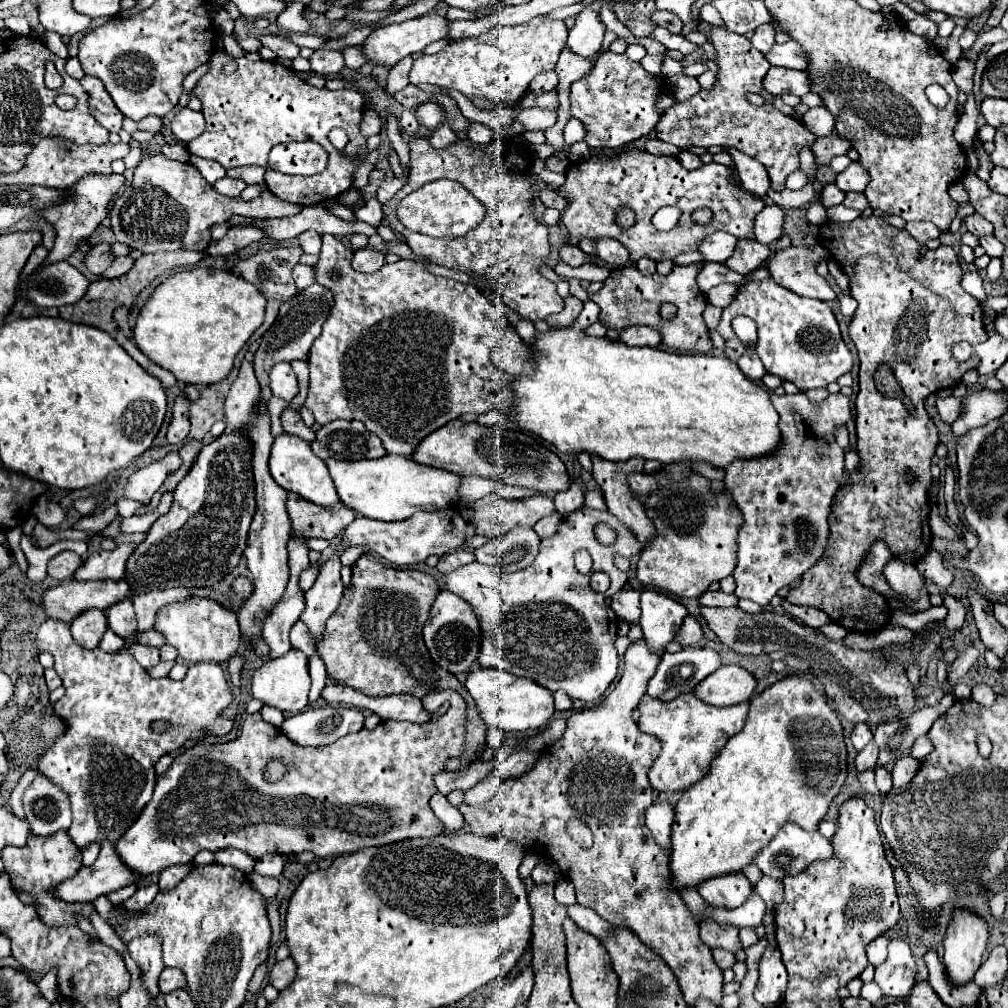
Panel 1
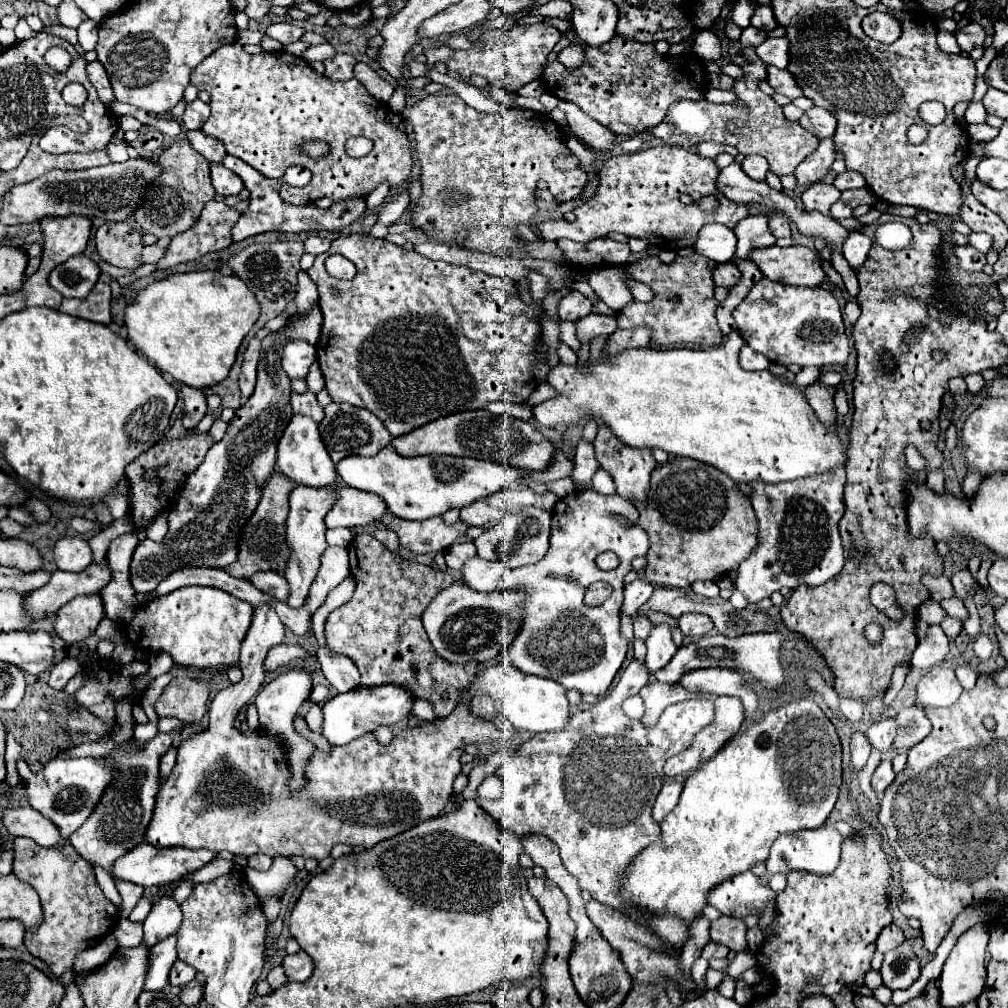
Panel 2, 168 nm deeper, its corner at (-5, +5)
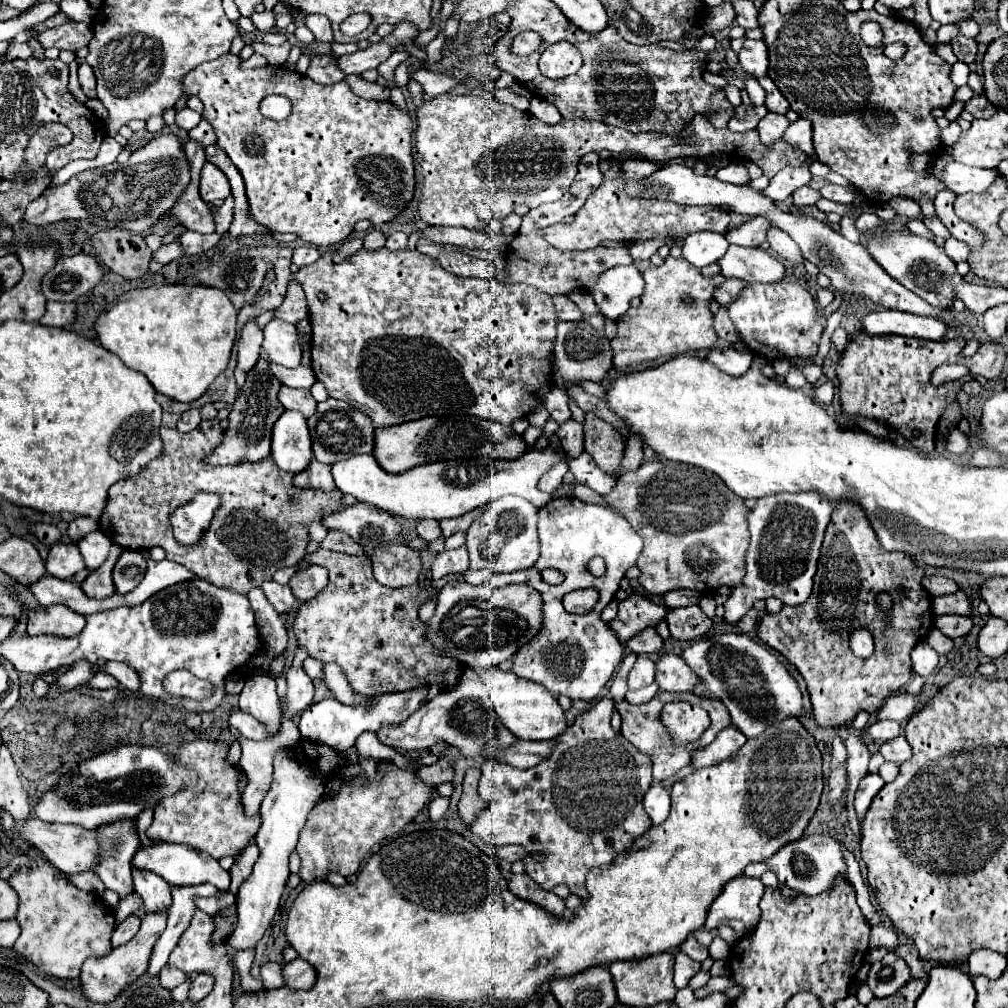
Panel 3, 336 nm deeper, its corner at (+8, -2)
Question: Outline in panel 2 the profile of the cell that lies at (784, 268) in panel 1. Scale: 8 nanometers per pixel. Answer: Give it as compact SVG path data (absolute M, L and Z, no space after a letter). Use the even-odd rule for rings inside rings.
M771 246L753 248L749 260L753 260L763 272L763 276L773 282L793 286L815 286L821 284L825 278L821 270L821 260L829 260L829 256L829 246L825 246L821 252L815 252L807 246Z

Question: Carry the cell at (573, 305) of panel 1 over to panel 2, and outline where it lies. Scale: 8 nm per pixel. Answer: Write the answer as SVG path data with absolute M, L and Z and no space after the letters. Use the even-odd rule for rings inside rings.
M573 290L559 302L559 318L575 322L575 320L591 314L591 308L593 308L591 300L585 298L581 292Z

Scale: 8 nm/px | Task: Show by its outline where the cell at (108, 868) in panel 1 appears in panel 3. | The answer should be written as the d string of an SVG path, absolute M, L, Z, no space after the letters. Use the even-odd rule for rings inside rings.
M156 843L156 845L142 845L134 859L132 859L132 869L140 871L150 871L160 875L164 881L176 887L190 887L190 885L200 885L200 883L212 883L218 891L228 891L230 887L230 875L224 871L218 861L204 851L194 851L194 847L182 847L182 845L172 845L172 843Z

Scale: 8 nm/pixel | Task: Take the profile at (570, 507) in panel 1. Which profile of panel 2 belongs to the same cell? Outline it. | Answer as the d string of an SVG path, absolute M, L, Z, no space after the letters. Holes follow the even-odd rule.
M579 440L577 444L577 452L575 452L575 460L573 460L575 468L571 472L571 478L575 484L583 484L583 482L591 482L593 474L597 472L599 468L599 462L595 460L595 454L593 454L593 444L587 442L587 440Z

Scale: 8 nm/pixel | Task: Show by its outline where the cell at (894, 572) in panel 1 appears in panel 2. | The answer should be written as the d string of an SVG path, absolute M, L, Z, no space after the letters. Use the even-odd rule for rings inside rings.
M923 576L921 582L931 590L931 598L933 600L945 600L945 598L953 598L955 590L953 584L947 576Z

